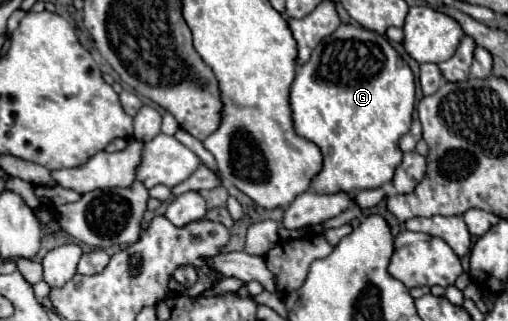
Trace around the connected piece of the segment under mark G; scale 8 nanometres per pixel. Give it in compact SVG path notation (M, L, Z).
M341 24L329 38L321 40L309 62L299 68L291 84L289 104L295 132L317 144L323 154L323 168L311 180L311 188L317 194L351 194L355 190L381 188L391 182L395 168L401 164L403 152L399 150L399 138L411 128L415 78L403 58L391 48L387 38L353 24Z

